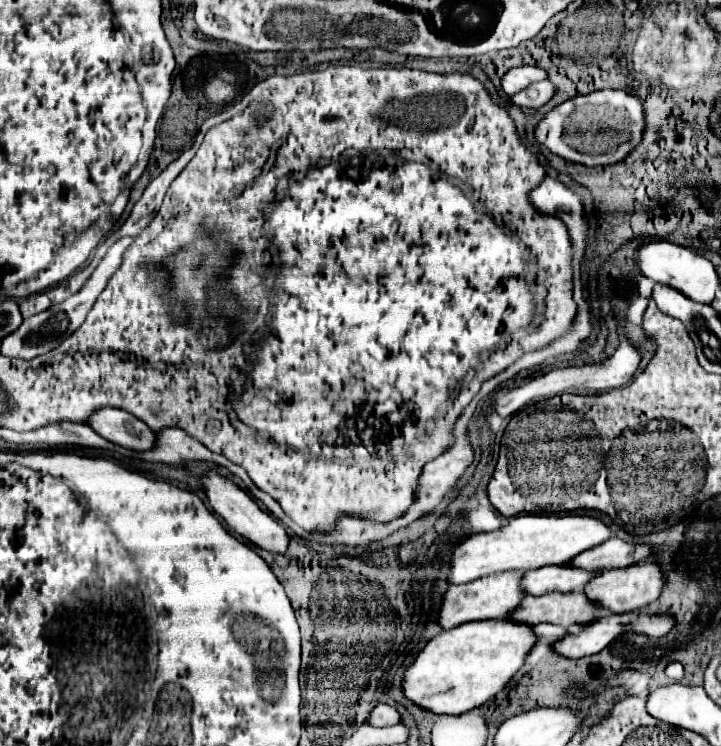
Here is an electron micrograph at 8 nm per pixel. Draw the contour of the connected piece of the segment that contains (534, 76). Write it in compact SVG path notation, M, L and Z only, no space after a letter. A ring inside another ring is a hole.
M520 66L520 68L510 68L506 74L502 74L500 78L500 90L510 96L514 92L518 92L520 88L536 82L536 80L544 80L546 72L536 68L536 66Z

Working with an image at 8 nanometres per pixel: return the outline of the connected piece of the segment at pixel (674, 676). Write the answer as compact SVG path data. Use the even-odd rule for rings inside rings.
M672 662L664 670L665 674L672 680L676 682L681 682L684 677L683 665L678 662Z

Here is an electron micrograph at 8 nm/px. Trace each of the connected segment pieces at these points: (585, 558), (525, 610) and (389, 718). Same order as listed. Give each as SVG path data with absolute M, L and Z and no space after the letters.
M608 538L600 546L594 546L590 550L584 550L576 558L568 562L572 568L580 568L586 572L602 572L612 568L626 568L630 564L636 564L638 560L650 556L648 544L628 544L618 538Z
M544 594L544 596L524 596L520 606L510 612L510 618L518 624L536 626L540 622L556 624L566 630L584 626L596 616L596 606L586 602L584 594Z
M378 704L370 716L366 718L366 724L370 726L390 726L390 724L396 724L400 720L400 714L396 712L396 708L392 706L386 706L386 704Z

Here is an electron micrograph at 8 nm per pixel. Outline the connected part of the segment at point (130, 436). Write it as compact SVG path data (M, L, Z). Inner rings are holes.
M100 408L94 410L88 418L88 426L102 438L132 450L148 450L154 444L154 432L138 422L132 414L126 414L118 408Z

